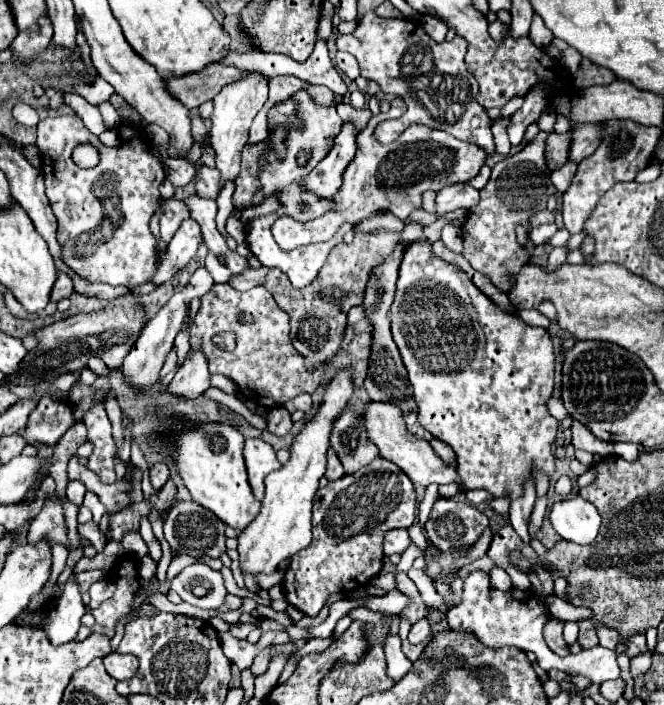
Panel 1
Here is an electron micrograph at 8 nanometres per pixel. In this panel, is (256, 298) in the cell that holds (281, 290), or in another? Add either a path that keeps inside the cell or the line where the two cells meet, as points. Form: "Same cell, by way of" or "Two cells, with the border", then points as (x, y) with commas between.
Two cells, with the border (229, 283), (232, 288), (239, 291), (248, 291), (256, 286), (263, 286), (266, 290), (269, 290), (276, 304), (289, 316), (289, 335), (293, 344)

